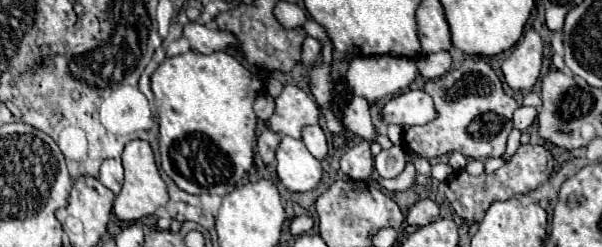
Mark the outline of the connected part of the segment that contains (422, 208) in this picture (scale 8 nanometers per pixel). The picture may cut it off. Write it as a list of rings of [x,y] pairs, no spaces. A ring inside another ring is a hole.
[[[429,197],[419,199],[407,213],[407,223],[413,225],[413,227],[427,225],[427,223],[431,223],[435,219],[439,219],[439,205]]]

